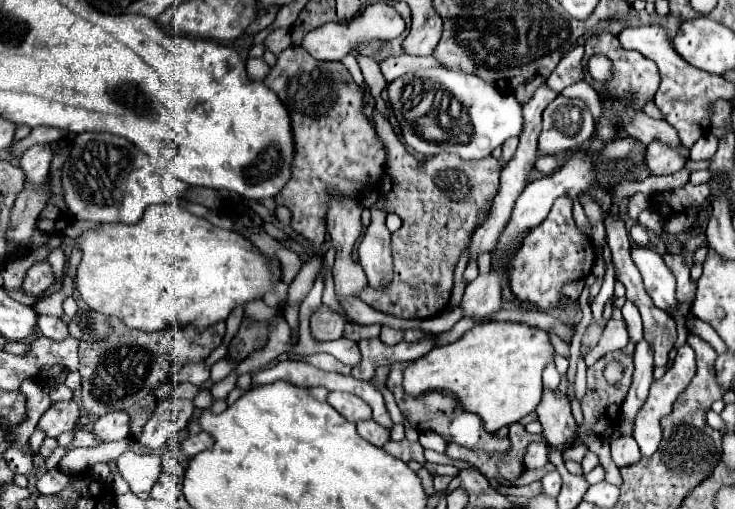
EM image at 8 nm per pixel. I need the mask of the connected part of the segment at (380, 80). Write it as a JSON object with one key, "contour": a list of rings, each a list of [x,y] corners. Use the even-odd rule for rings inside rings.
{"contour":[[[359,55],[357,61],[359,61],[359,67],[361,67],[361,71],[363,71],[365,83],[371,87],[371,95],[373,95],[375,99],[379,99],[381,91],[387,87],[387,81],[385,81],[385,77],[383,77],[381,71],[379,71],[377,61],[371,59],[371,57],[365,57],[365,55]]]}

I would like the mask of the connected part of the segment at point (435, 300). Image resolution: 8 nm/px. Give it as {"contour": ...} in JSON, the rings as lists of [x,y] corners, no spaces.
{"contour":[[[375,111],[373,121],[379,139],[387,147],[387,175],[397,179],[397,185],[389,193],[381,193],[377,203],[381,203],[387,213],[397,213],[403,225],[391,239],[395,263],[393,281],[383,289],[363,289],[359,299],[373,309],[395,317],[431,319],[447,309],[453,289],[455,255],[447,255],[447,251],[465,251],[475,229],[483,225],[499,191],[499,175],[505,163],[511,161],[519,139],[511,137],[503,143],[501,159],[489,155],[489,159],[465,161],[459,159],[459,155],[439,153],[421,163],[405,149],[383,115]]]}

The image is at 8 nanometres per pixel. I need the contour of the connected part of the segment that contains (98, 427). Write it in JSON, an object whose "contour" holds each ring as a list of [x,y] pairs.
{"contour":[[[111,411],[93,423],[93,433],[103,441],[119,441],[129,437],[129,415],[125,411]]]}

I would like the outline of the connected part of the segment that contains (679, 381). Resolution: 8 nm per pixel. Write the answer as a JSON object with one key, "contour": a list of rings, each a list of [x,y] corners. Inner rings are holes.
{"contour":[[[683,345],[677,349],[677,357],[673,361],[673,367],[667,369],[667,373],[659,379],[659,381],[653,381],[651,383],[651,389],[649,389],[649,395],[641,407],[641,411],[637,413],[635,417],[635,425],[633,425],[633,439],[637,441],[639,449],[643,455],[653,455],[659,447],[659,441],[661,441],[661,427],[659,427],[659,421],[661,417],[669,415],[671,413],[671,407],[675,403],[675,399],[679,397],[679,393],[685,391],[685,387],[691,383],[693,375],[695,375],[695,351],[689,347],[689,345]]]}

